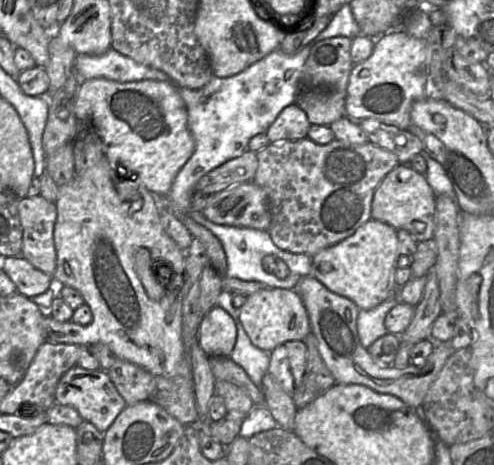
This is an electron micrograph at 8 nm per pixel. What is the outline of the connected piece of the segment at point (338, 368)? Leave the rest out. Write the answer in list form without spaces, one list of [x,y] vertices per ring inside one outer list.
[[[312,275],[301,279],[297,291],[307,309],[319,353],[336,383],[364,385],[378,393],[394,395],[414,409],[423,404],[431,384],[455,351],[450,341],[436,343],[432,354],[421,364],[405,368],[382,366],[360,342],[357,330],[360,310],[353,301],[330,291]]]

